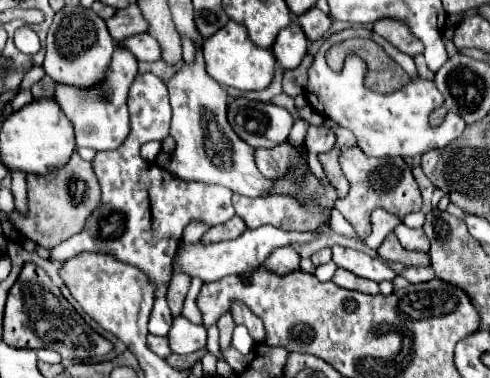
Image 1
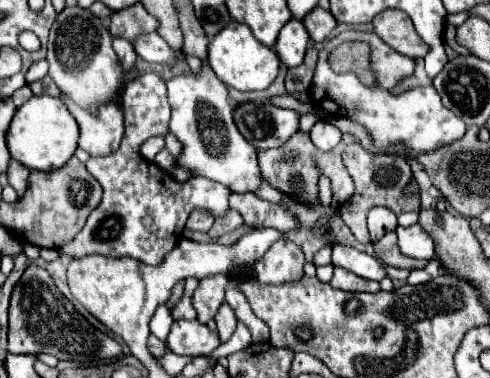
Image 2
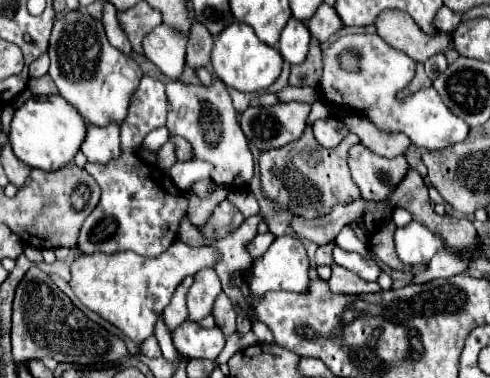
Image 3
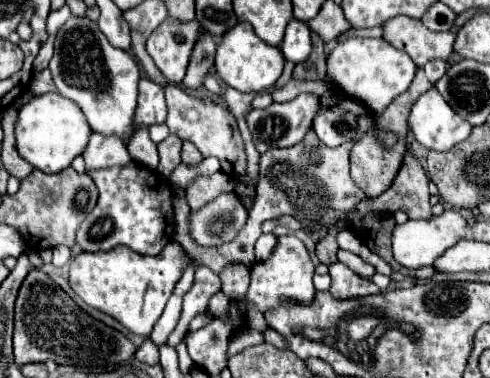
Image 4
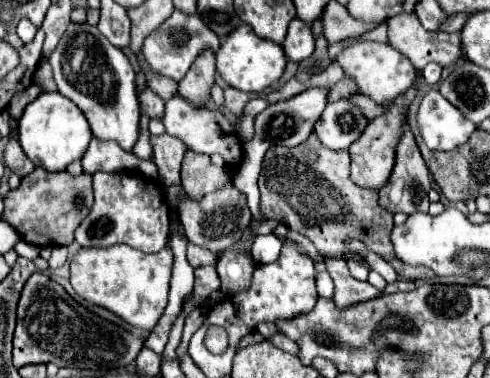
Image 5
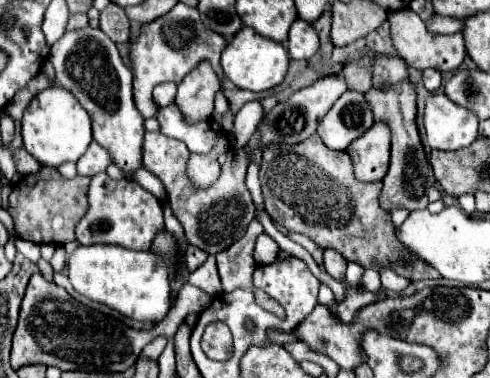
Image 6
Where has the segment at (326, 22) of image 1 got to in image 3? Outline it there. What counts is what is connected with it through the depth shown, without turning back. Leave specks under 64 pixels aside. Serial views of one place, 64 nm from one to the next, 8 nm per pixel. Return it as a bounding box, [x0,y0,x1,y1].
[308,4,342,42]

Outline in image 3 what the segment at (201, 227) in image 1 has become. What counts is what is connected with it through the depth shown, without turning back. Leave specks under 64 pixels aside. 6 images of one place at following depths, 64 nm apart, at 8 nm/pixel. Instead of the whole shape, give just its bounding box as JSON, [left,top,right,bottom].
[188,184,228,226]

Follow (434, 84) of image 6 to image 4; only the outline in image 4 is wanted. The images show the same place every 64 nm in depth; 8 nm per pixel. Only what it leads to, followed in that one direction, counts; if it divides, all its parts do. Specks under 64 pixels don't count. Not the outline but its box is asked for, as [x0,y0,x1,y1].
[424,60,446,84]

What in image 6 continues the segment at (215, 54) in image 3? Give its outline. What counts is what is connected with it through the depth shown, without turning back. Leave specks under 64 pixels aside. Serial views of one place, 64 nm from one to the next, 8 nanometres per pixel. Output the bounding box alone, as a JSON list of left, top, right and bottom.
[222,26,288,92]

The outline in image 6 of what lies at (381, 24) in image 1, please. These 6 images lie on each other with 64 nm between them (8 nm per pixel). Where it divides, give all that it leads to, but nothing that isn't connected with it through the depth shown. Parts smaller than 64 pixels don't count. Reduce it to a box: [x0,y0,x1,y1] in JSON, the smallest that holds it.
[388,8,466,72]

